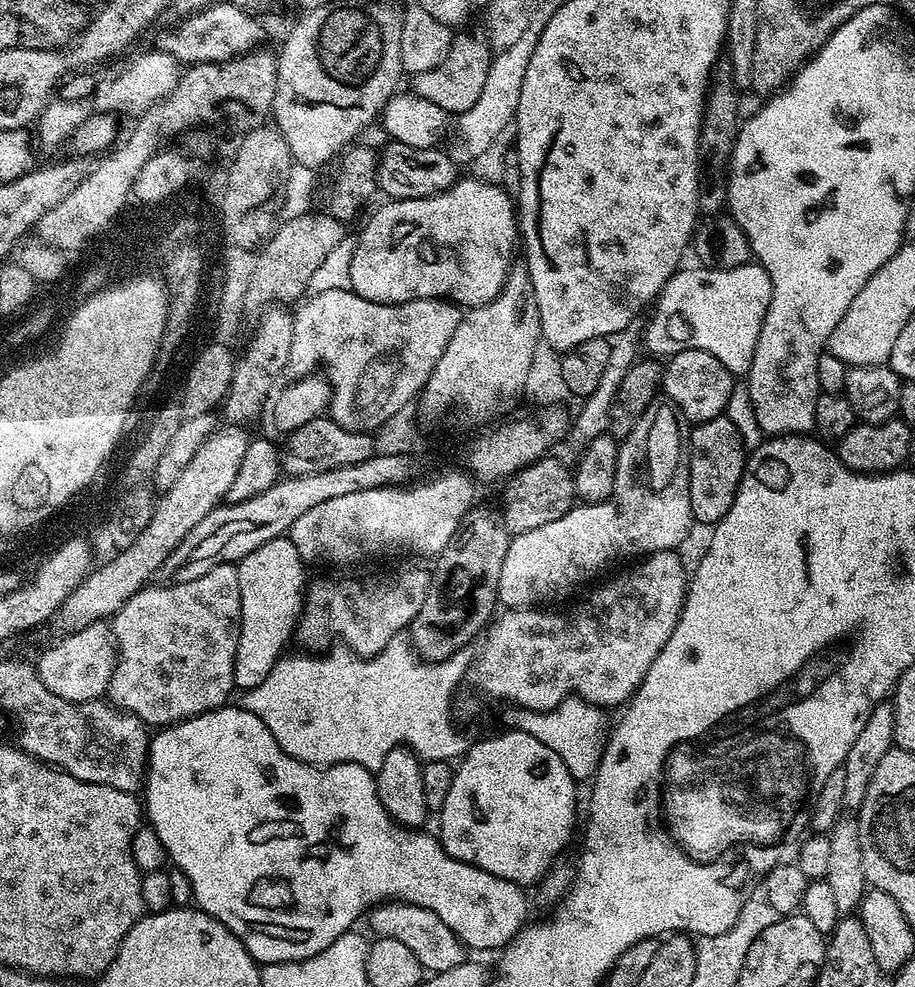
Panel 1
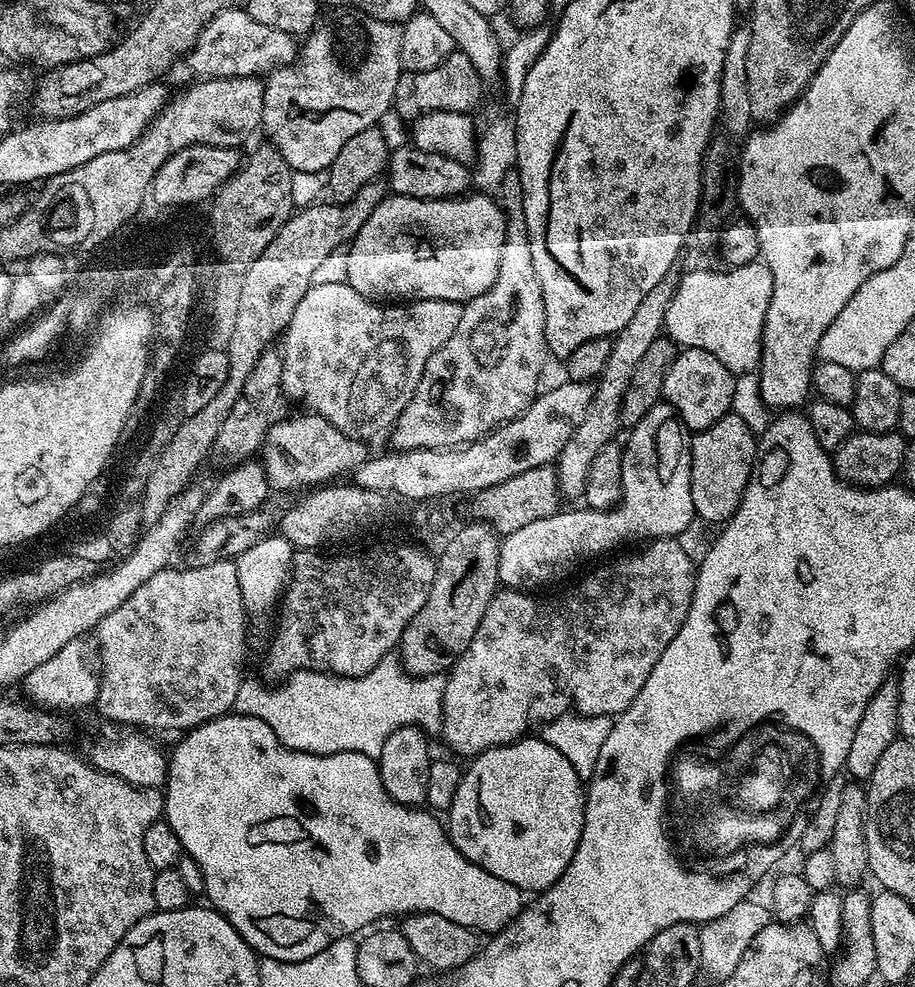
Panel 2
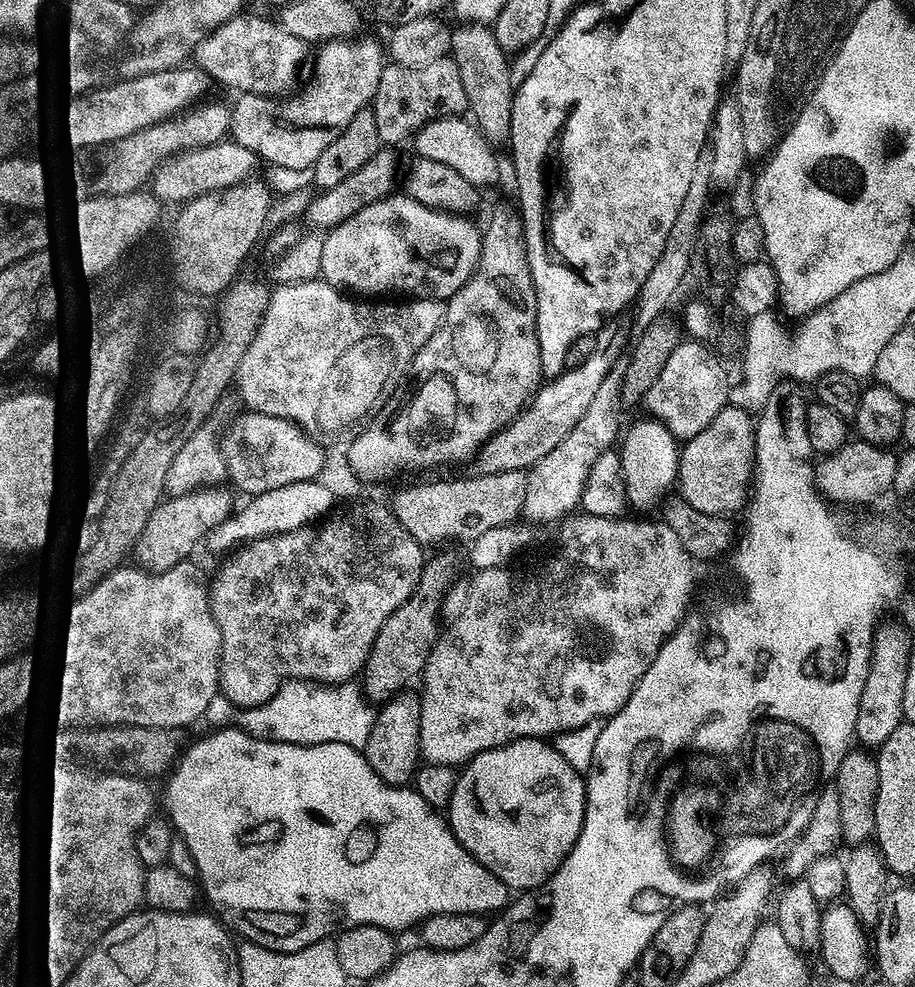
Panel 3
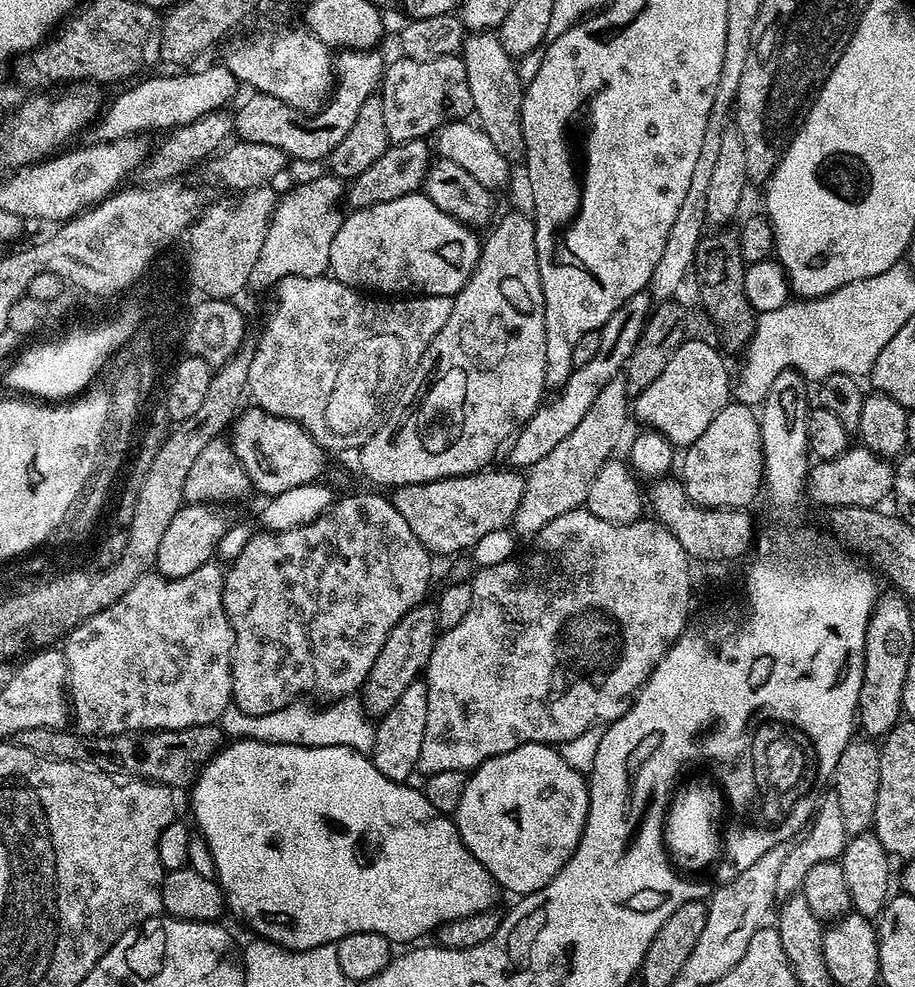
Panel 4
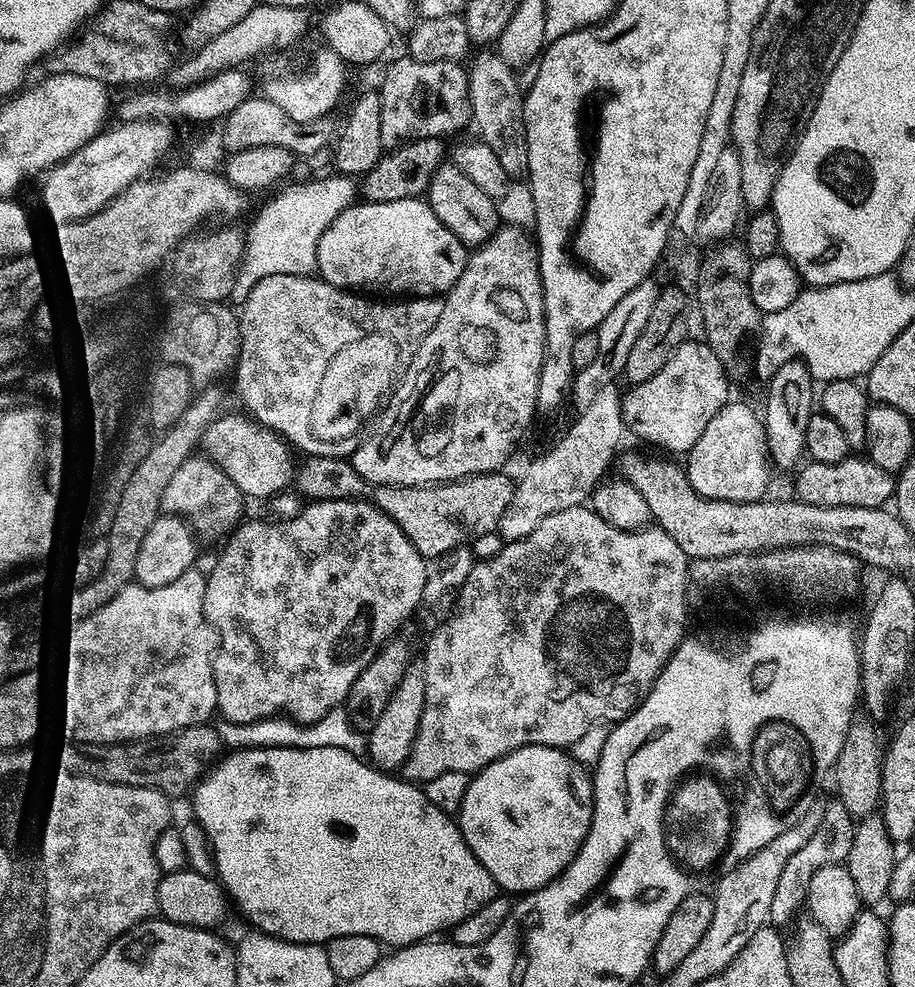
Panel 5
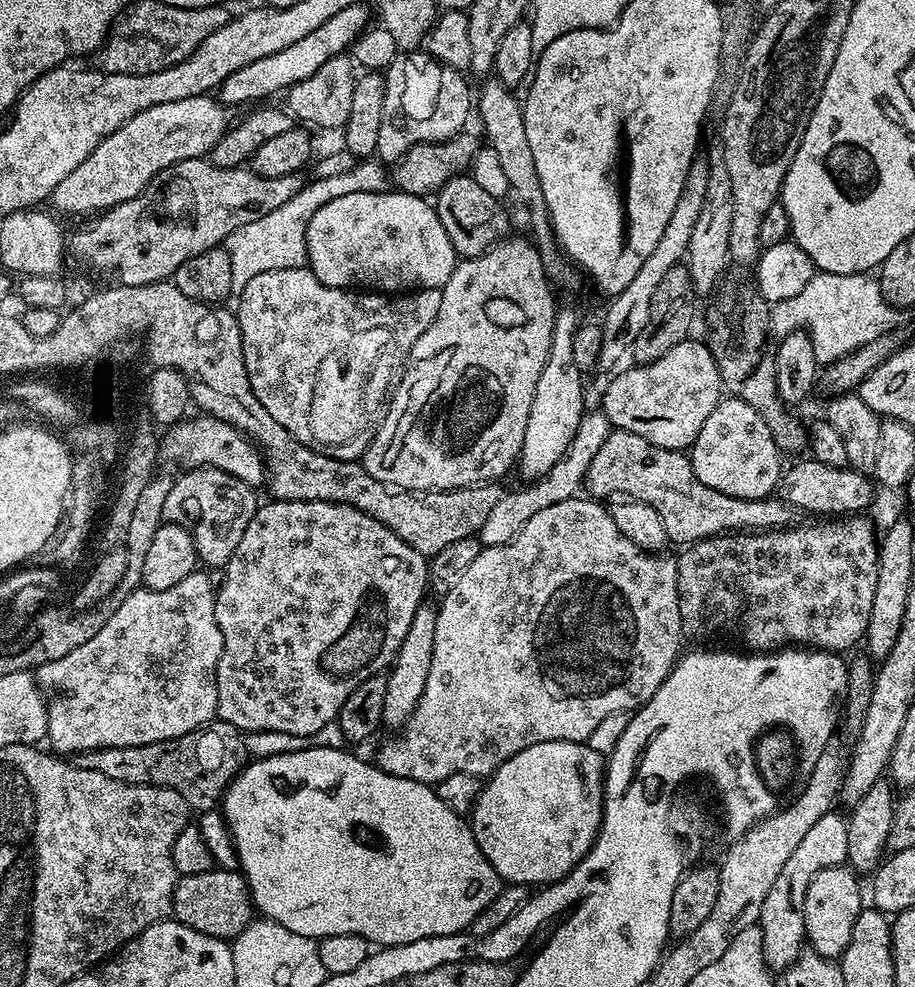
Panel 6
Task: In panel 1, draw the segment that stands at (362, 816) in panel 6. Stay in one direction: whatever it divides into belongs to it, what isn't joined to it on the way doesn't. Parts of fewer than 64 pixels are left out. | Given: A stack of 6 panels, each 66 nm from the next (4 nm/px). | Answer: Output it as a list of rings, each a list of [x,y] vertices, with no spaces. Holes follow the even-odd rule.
[[[243,706],[232,707],[215,708],[213,712],[189,720],[179,720],[176,724],[161,727],[157,731],[160,733],[157,736],[155,733],[151,737],[148,745],[148,771],[142,789],[142,808],[146,813],[147,823],[157,832],[162,846],[165,847],[167,859],[186,874],[194,888],[192,899],[195,907],[230,929],[243,942],[244,948],[252,955],[257,965],[285,964],[291,960],[310,958],[326,950],[326,946],[330,946],[330,942],[334,942],[342,934],[353,931],[357,927],[356,919],[360,915],[363,917],[377,904],[390,900],[403,900],[405,904],[417,904],[426,910],[434,910],[434,914],[438,914],[438,918],[442,918],[442,922],[446,922],[446,926],[450,926],[450,930],[458,934],[464,947],[469,950],[503,949],[504,945],[510,943],[524,927],[529,919],[528,900],[524,897],[525,889],[478,866],[455,860],[450,854],[446,854],[446,850],[433,833],[431,836],[430,833],[424,832],[425,830],[413,830],[396,823],[378,798],[373,773],[367,772],[357,764],[317,766],[302,762],[280,749],[278,742],[274,742],[274,734],[266,730],[266,722],[262,722],[262,718],[250,714]]]

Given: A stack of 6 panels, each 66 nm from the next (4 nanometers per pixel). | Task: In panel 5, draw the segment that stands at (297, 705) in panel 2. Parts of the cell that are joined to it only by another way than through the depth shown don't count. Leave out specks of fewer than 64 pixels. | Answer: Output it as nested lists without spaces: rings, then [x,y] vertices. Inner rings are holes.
[[[343,707],[330,710],[318,722],[298,724],[287,718],[273,718],[242,724],[221,719],[215,725],[220,736],[220,743],[225,749],[241,748],[341,748],[351,752],[353,756],[363,757],[366,752],[365,733],[357,732],[348,721],[348,713]]]

